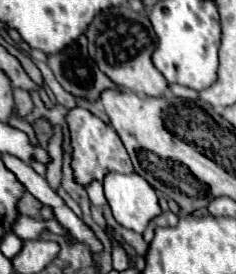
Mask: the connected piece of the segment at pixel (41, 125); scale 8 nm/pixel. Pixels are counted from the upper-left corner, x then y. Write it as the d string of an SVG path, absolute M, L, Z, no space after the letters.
M39 118L39 120L33 122L33 130L35 130L35 136L37 136L37 144L39 144L41 148L47 148L51 136L55 134L53 124L51 124L47 118Z

